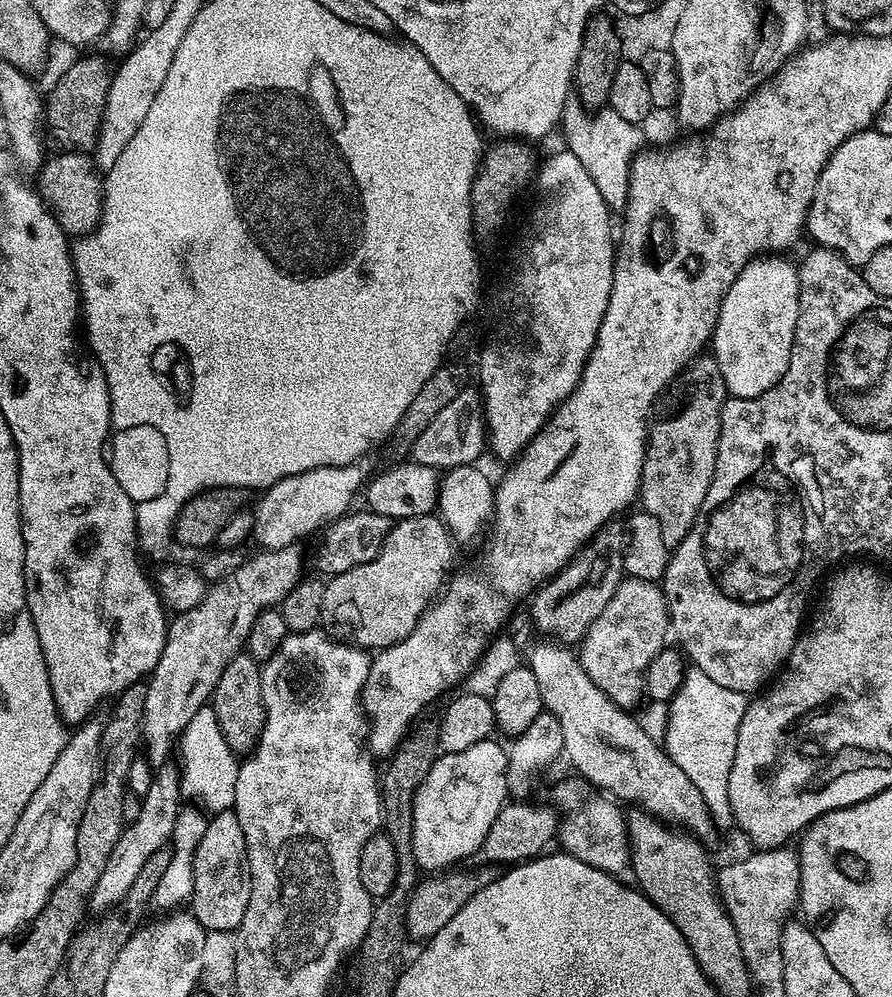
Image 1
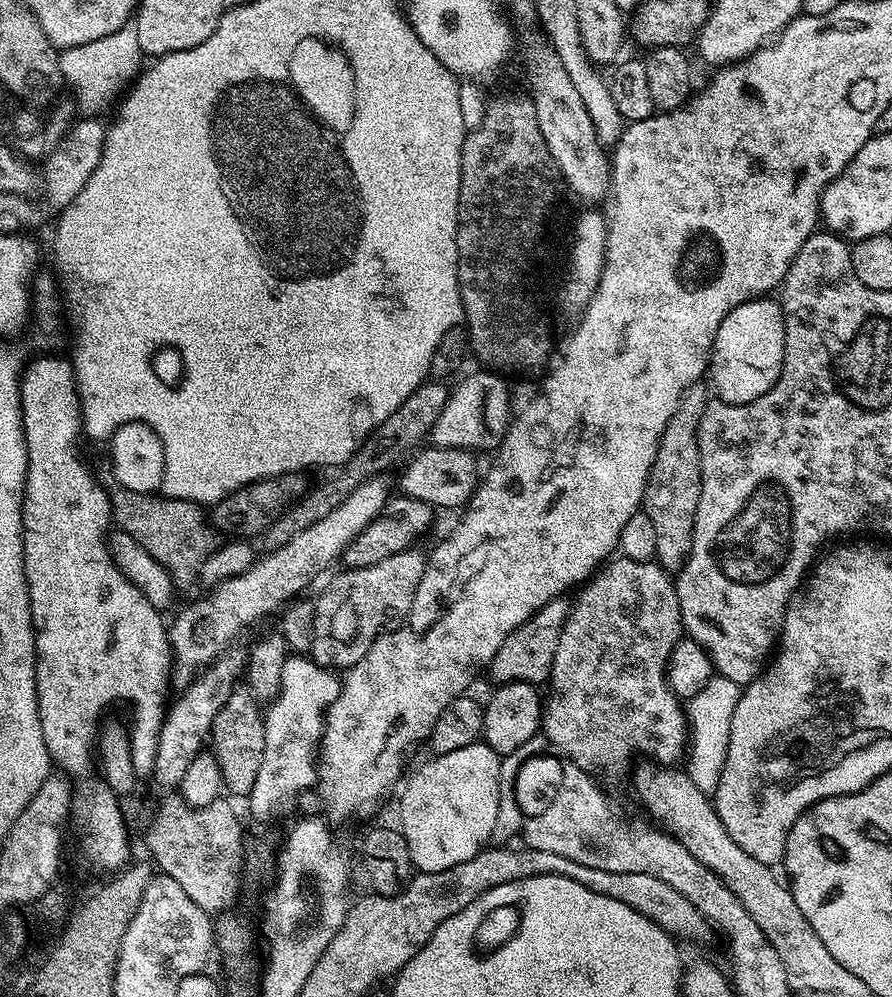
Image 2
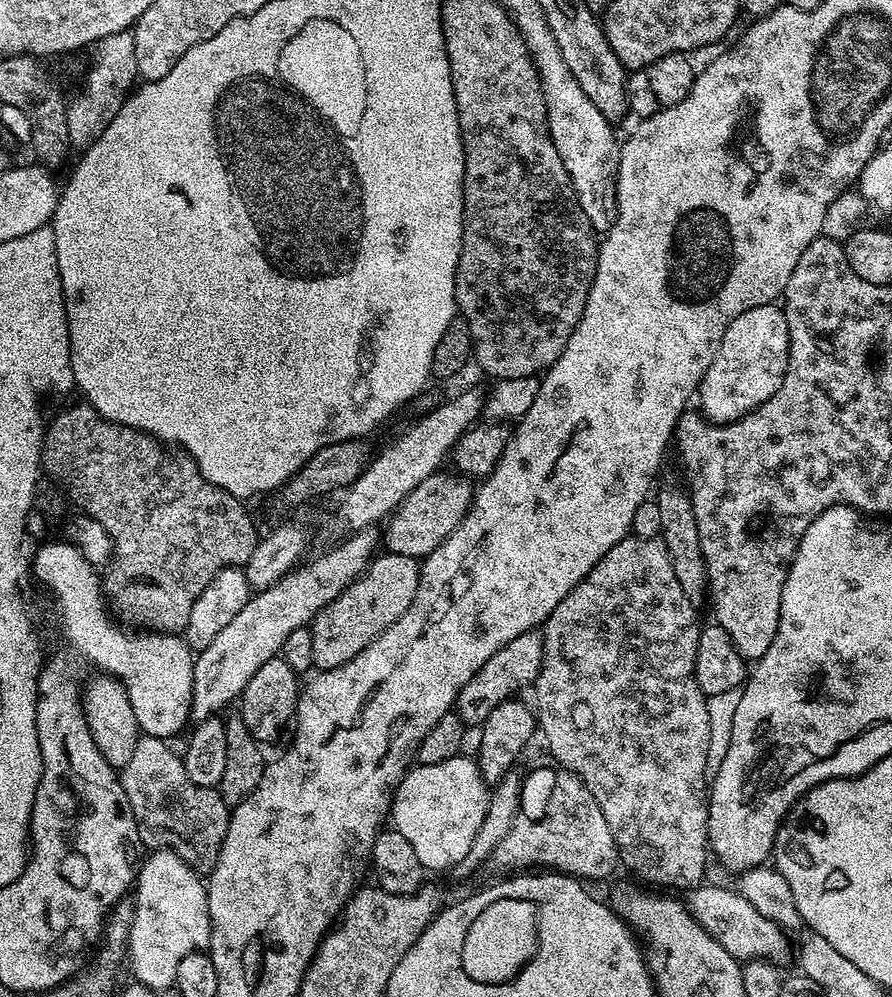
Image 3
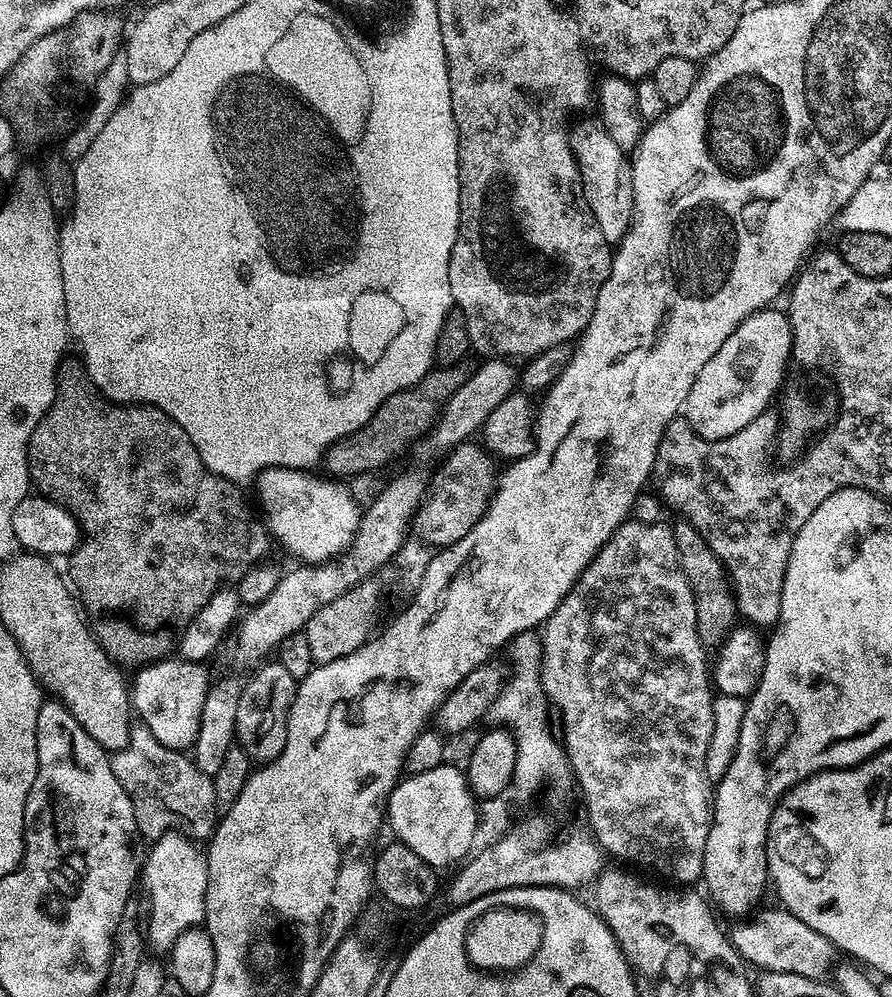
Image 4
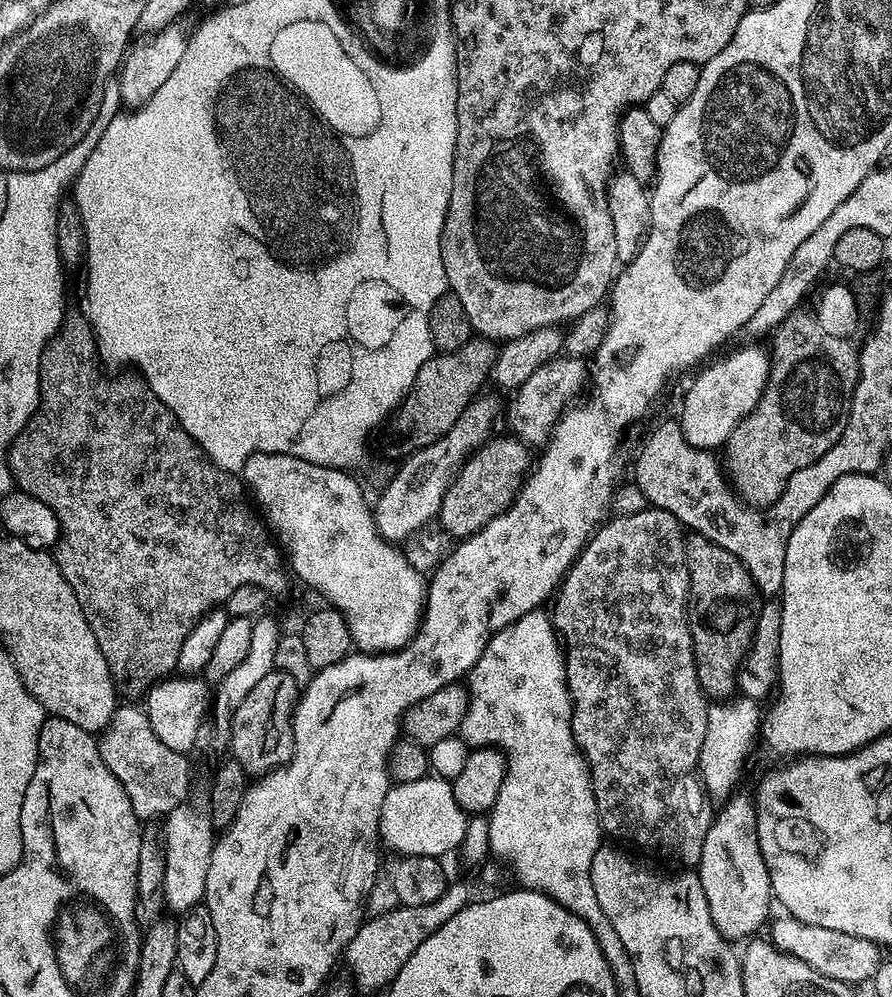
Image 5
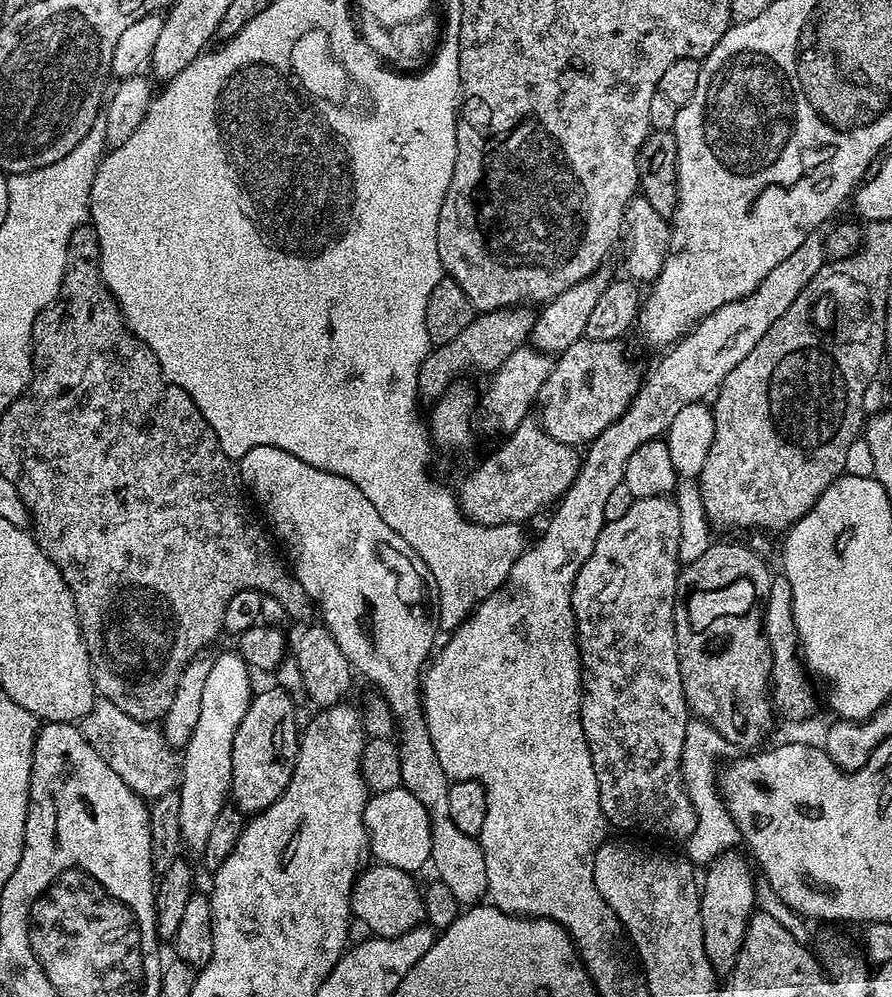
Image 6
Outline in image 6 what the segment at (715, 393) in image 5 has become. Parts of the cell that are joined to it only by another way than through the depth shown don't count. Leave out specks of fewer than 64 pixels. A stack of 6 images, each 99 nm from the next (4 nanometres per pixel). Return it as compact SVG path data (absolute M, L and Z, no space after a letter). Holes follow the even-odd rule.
M707 403L691 404L678 413L674 422L670 422L666 433L666 451L674 462L674 470L681 481L692 480L692 484L677 483L674 499L678 506L678 558L683 565L694 562L706 554L708 547L713 544L713 525L706 514L706 506L702 502L700 479L702 466L706 466L706 454L710 454L710 442L714 442L714 418L712 409Z

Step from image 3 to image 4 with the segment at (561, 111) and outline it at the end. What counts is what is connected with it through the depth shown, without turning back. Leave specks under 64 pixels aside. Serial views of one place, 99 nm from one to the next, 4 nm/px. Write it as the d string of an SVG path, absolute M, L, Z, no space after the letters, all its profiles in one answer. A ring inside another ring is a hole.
M595 126L589 132L580 132L571 137L572 152L580 166L580 182L588 208L598 220L602 238L610 245L619 245L628 233L634 215L634 194L632 193L632 165L629 157L620 149L618 142L602 126Z

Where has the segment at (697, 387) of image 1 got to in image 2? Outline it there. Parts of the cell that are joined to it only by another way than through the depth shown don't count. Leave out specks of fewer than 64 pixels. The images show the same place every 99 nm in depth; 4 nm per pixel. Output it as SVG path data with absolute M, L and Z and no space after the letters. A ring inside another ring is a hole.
M696 390L689 391L680 401L680 409L670 418L660 439L654 462L650 466L648 481L644 487L642 510L654 526L654 560L665 572L675 574L687 560L692 549L694 518L698 510L700 477L700 451L696 441L696 427L705 401Z

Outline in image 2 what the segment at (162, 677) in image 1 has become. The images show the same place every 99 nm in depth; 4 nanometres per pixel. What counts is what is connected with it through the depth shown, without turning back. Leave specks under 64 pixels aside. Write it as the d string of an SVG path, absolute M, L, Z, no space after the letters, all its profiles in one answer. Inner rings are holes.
M387 475L372 476L362 482L326 518L306 526L286 546L261 555L249 568L237 576L226 578L211 589L212 597L204 596L193 604L188 604L173 620L168 628L168 641L172 644L172 674L170 684L173 689L187 688L197 675L208 668L213 660L223 655L231 645L231 640L239 632L244 632L255 620L297 599L303 588L308 588L316 580L319 572L324 572L335 560L343 557L348 543L354 539L384 511L390 499Z

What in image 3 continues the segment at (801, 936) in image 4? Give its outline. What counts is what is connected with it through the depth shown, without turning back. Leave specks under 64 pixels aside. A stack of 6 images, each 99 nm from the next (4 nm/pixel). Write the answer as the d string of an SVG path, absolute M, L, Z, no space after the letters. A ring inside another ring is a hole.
M708 883L687 889L688 915L700 923L715 938L718 946L722 946L722 950L726 950L735 960L767 960L777 966L784 966L788 960L789 933L770 918L758 914L758 910L754 910L754 906L750 906L750 902L746 902L739 891L732 889L731 892L728 888Z

